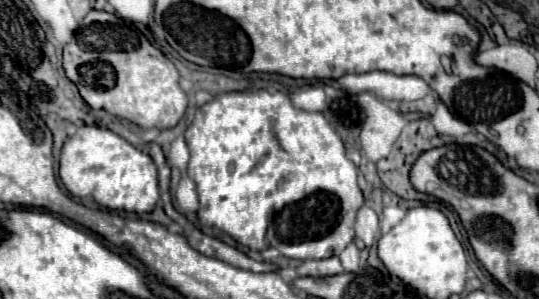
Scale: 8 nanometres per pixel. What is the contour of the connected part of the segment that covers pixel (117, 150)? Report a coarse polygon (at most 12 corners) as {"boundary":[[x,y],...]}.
{"boundary":[[112,130],[64,142],[72,196],[148,214],[160,198],[152,158]]}

